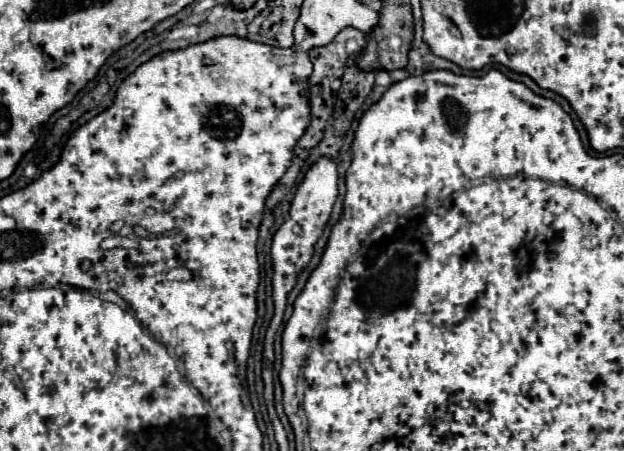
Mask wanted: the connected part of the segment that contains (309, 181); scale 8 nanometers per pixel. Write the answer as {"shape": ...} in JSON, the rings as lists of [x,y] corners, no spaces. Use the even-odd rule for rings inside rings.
{"shape":[[[319,158],[305,174],[303,182],[299,184],[295,198],[291,202],[289,218],[279,226],[279,230],[273,236],[271,244],[271,258],[273,258],[273,304],[275,304],[275,316],[269,324],[269,330],[265,335],[263,356],[264,359],[275,359],[274,340],[277,328],[283,322],[285,306],[287,306],[287,294],[295,284],[297,274],[309,264],[313,256],[313,246],[319,240],[323,226],[329,220],[333,202],[337,198],[337,162],[333,158]]]}

